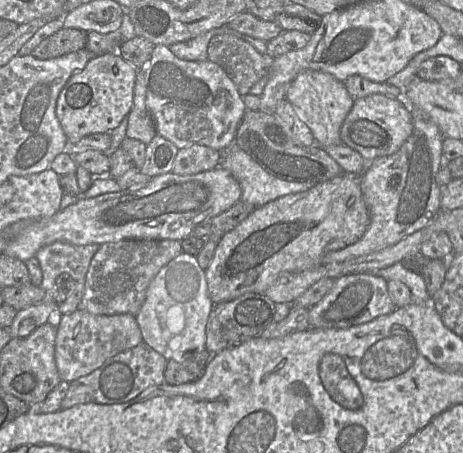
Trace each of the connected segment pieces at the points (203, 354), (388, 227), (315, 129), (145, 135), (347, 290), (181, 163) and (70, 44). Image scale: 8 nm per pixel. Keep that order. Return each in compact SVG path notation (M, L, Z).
M204 349L202 351L185 352L191 353L191 359L185 362L177 361L175 359L168 360L165 369L165 382L170 385L181 385L190 382L198 381L204 374L206 366L212 356L212 354Z
M412 108L411 114L413 131L399 150L368 162L360 175L361 191L370 215L369 227L357 242L328 252L323 263L342 262L394 245L425 227L440 212L442 188L436 176L443 161L444 136L426 114Z
M305 70L289 85L286 99L292 104L302 121L310 128L316 145L324 148L341 144L340 129L353 107L354 99L345 84L329 73Z
M137 70L134 87L134 103L128 114L126 135L148 145L157 134L152 116L146 107L146 83L143 70Z
M369 272L344 275L337 278L329 292L309 308L310 328L345 329L389 314L396 308L388 293L386 279Z
M193 144L179 149L172 172L178 175L193 175L219 167L221 152L208 146Z
M62 28L44 39L31 53L40 60L50 60L86 48L87 33L79 29Z

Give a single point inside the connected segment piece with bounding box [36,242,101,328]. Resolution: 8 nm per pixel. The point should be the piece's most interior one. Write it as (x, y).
(57, 258)

